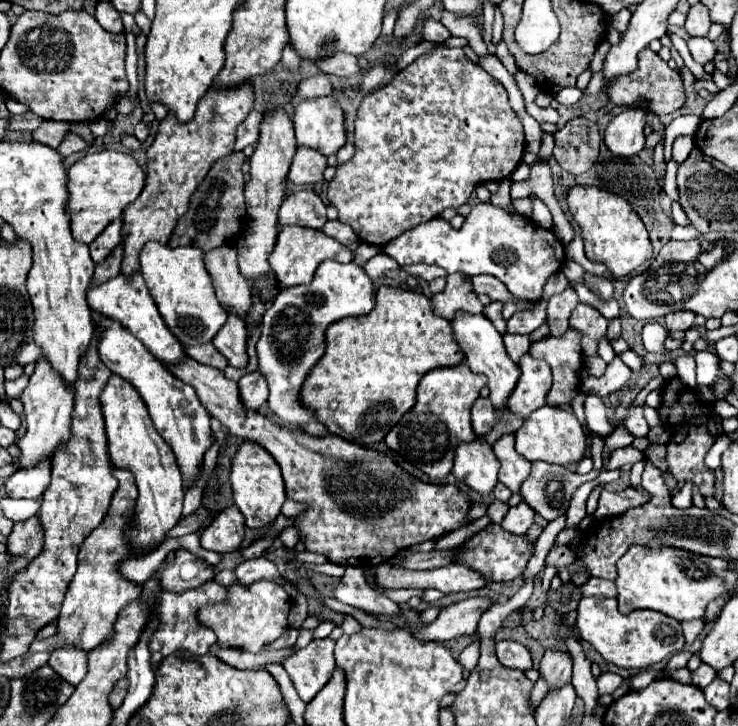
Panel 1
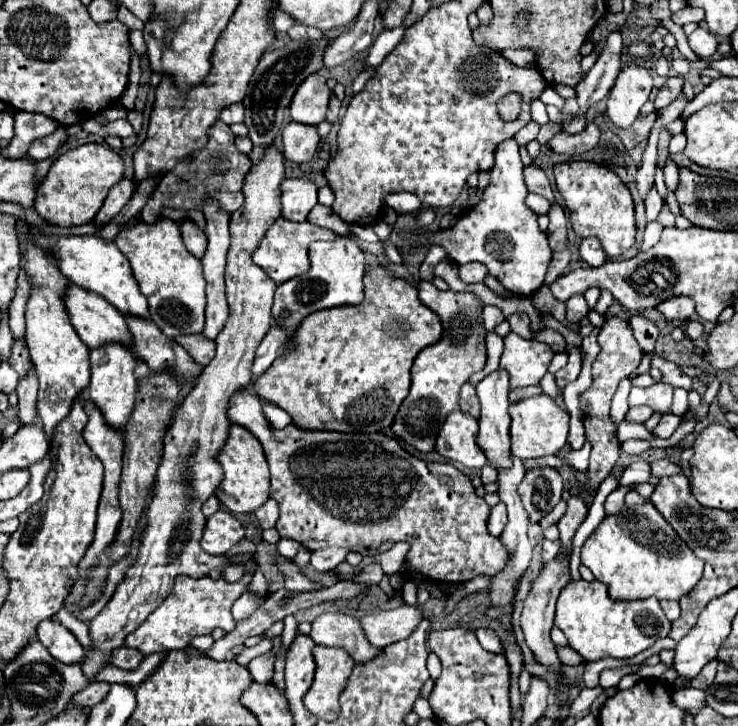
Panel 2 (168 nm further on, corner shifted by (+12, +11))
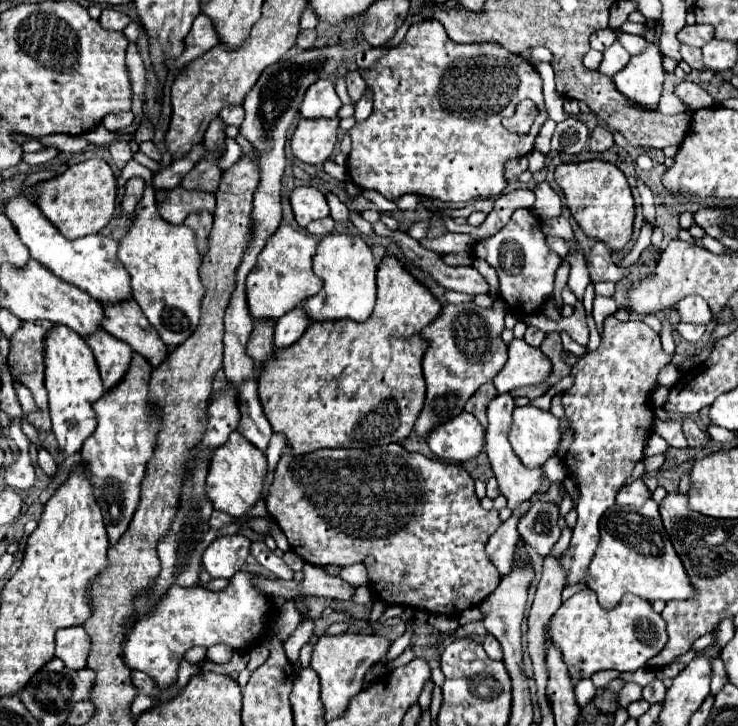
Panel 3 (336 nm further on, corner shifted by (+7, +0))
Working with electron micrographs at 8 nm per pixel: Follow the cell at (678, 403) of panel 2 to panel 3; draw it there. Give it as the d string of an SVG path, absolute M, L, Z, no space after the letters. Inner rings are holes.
M683 419L683 431L685 431L685 437L687 437L687 441L689 441L691 447L706 445L706 434L695 425L693 419Z

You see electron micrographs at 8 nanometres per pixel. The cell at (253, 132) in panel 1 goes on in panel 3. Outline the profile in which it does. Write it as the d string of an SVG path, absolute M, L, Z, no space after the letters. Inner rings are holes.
M233 105L233 107L223 107L221 109L221 119L227 123L227 125L235 125L239 127L245 119L245 111L243 111L243 105Z

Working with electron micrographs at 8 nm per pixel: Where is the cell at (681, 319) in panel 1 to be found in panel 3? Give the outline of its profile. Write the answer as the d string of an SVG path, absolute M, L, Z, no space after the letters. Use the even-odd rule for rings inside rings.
M689 295L685 299L679 301L677 305L681 321L685 323L709 323L713 319L711 311L709 311L709 303L705 303L705 299L697 297L697 295Z

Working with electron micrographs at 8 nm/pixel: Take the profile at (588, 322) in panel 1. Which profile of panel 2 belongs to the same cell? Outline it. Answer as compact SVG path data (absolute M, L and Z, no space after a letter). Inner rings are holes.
M572 296L566 302L566 318L570 322L580 322L584 316L588 316L588 312L590 312L590 306L586 304L584 296Z

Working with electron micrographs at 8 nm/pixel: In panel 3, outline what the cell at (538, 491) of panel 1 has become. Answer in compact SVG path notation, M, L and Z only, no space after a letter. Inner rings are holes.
M533 501L529 513L519 523L519 535L541 557L547 557L561 537L557 527L557 505L553 501Z

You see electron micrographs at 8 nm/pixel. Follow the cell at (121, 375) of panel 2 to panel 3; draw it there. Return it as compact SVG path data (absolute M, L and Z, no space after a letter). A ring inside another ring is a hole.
M97 331L93 339L85 339L85 341L97 359L97 367L105 391L113 389L127 373L133 357L133 349L125 341L119 341L117 337L109 335L107 331Z

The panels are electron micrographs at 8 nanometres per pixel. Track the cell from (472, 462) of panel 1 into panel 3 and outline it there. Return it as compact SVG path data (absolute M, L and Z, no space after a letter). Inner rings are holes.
M463 411L425 435L425 443L439 459L463 463L479 455L485 443L485 429L475 415Z

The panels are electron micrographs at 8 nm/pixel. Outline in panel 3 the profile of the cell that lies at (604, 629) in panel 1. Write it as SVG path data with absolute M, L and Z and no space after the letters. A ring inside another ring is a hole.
M581 589L571 599L567 599L559 611L553 615L549 625L551 643L561 651L565 665L569 667L569 677L575 687L579 679L587 679L597 671L637 671L647 665L647 661L657 655L667 641L665 621L653 611L649 601L625 595L625 599L611 611L605 611L597 603L597 595L589 589Z

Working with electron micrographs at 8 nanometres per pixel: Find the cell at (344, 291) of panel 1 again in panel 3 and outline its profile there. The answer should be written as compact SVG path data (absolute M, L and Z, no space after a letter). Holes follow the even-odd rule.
M329 233L317 243L317 253L313 257L313 271L325 281L323 289L303 303L303 309L315 321L331 321L349 317L353 321L367 321L375 307L375 273L377 263L371 247L363 237L351 233Z

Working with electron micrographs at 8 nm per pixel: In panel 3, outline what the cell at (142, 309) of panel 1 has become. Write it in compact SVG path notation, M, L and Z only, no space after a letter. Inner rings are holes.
M19 193L15 197L9 197L3 203L3 215L11 219L13 227L17 229L19 239L23 245L27 245L33 259L43 263L49 271L53 271L59 279L83 289L97 301L111 301L117 303L121 299L127 299L131 295L131 283L129 273L125 267L121 267L121 261L117 259L117 247L119 243L105 235L85 235L81 239L65 239L49 219L39 211L39 207L29 201L25 193Z

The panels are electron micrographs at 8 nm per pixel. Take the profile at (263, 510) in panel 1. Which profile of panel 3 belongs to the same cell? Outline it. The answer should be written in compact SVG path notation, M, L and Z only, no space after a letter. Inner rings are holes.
M233 431L227 443L217 447L217 451L213 453L205 493L209 495L209 501L217 511L223 511L231 517L239 517L245 515L259 501L265 473L267 473L267 459L263 457L263 453L257 447L253 447L241 433Z

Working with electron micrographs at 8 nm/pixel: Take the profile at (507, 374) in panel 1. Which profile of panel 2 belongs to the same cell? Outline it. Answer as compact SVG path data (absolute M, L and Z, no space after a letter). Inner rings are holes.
M502 368L494 370L492 374L488 374L484 380L480 380L480 384L476 386L478 390L478 398L480 398L480 406L482 406L482 416L480 416L480 430L478 430L478 446L486 452L488 460L496 466L496 468L510 468L510 436L508 436L508 424L510 424L510 414L508 414L508 372L504 372Z

